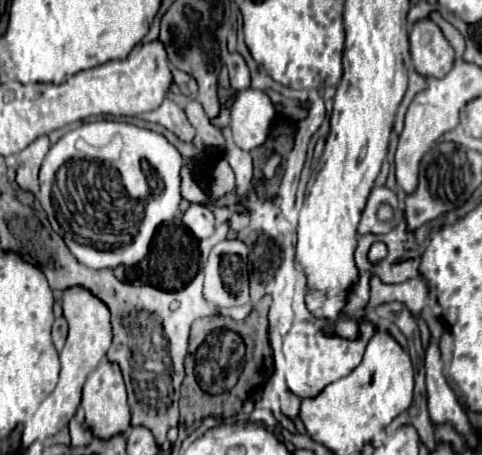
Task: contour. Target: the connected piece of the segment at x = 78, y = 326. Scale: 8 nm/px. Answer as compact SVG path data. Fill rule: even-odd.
M82 286L66 288L66 292L62 292L62 308L64 308L64 318L68 320L70 330L68 330L64 350L60 352L60 378L58 378L58 384L52 390L52 394L40 404L40 408L24 424L24 428L44 430L44 436L52 436L52 434L60 432L70 422L70 418L76 414L84 380L104 358L104 354L108 352L110 342L112 342L110 310L92 292L86 292L86 288L82 288Z

